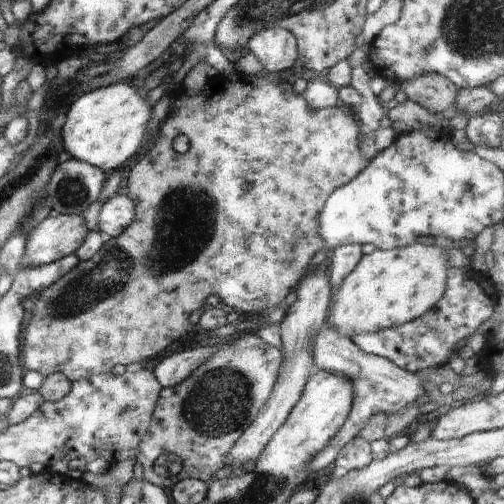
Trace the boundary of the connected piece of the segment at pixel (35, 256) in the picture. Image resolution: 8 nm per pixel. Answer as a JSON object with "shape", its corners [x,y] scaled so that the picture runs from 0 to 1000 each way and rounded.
{"shape":[[[101,423],[99,429],[91,431],[91,437],[69,448],[52,470],[50,506],[38,532],[95,524],[147,502],[167,480],[175,458],[163,427]]]}

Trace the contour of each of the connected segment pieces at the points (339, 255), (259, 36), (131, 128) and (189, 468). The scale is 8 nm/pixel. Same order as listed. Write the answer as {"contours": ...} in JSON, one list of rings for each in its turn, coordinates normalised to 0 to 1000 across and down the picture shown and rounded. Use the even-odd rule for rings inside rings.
{"contours":[[[[683,482],[659,492],[653,510],[653,562],[659,581],[675,567],[675,562],[706,532],[716,518],[720,486],[710,482]]],[[[540,54],[510,63],[492,81],[490,95],[516,119],[520,145],[591,133],[589,79],[567,54]]],[[[226,165],[163,185],[137,206],[121,254],[123,294],[143,313],[218,345],[270,310],[290,262],[298,220],[286,206],[288,181],[254,165]]],[[[490,661],[464,675],[460,683],[437,685],[409,718],[403,718],[357,762],[341,770],[323,770],[304,817],[304,835],[278,875],[276,899],[270,905],[270,915],[284,925],[284,946],[310,964],[339,970],[349,958],[373,946],[413,956],[421,940],[452,919],[456,891],[488,849],[500,841],[520,804],[532,794],[558,714],[560,700],[554,690],[526,681],[510,663]],[[337,897],[361,913],[363,927],[359,937],[337,952],[321,952],[306,938],[302,925],[319,899]]]]}

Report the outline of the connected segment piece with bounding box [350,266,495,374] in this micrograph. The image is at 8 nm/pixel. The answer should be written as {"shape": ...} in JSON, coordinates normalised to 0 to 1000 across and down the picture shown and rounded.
{"shape":[[[897,528],[887,532],[883,569],[877,591],[833,631],[776,653],[700,665],[694,673],[722,698],[768,710],[786,726],[821,742],[851,726],[885,724],[905,683],[937,667],[952,643],[982,627],[982,587],[970,589],[937,552],[935,540],[919,540]]]}

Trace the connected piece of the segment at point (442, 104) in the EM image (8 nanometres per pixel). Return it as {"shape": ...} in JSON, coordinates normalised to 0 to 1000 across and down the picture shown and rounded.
{"shape":[[[837,147],[837,151],[825,151],[817,159],[796,161],[790,169],[810,196],[839,210],[849,222],[877,224],[889,210],[905,208],[905,190],[909,190],[911,175],[897,167],[881,149]]]}

